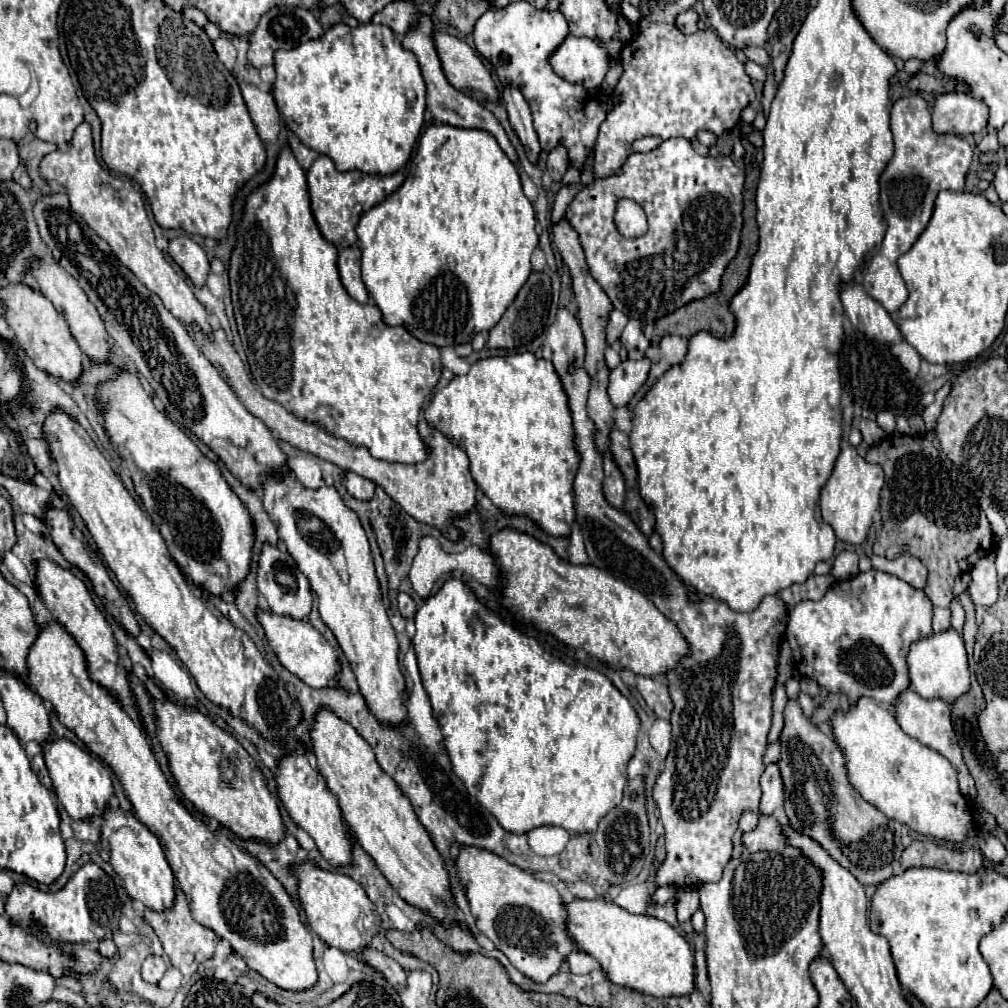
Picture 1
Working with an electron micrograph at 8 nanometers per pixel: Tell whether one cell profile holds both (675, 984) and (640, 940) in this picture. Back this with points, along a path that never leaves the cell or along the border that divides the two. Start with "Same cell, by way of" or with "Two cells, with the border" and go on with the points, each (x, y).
Same cell, by way of (675, 977)

